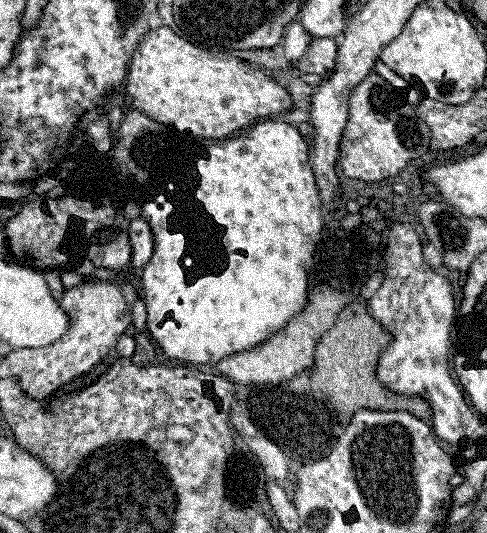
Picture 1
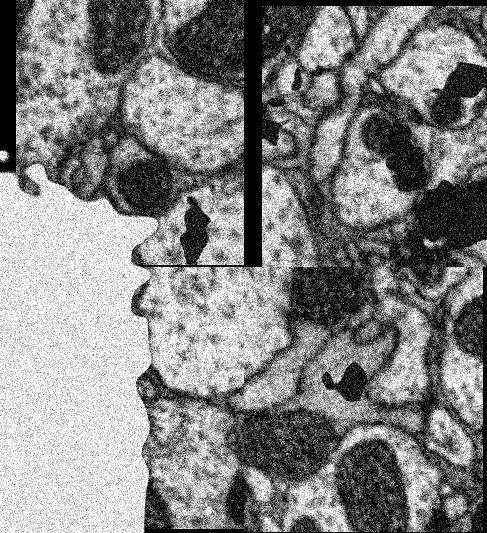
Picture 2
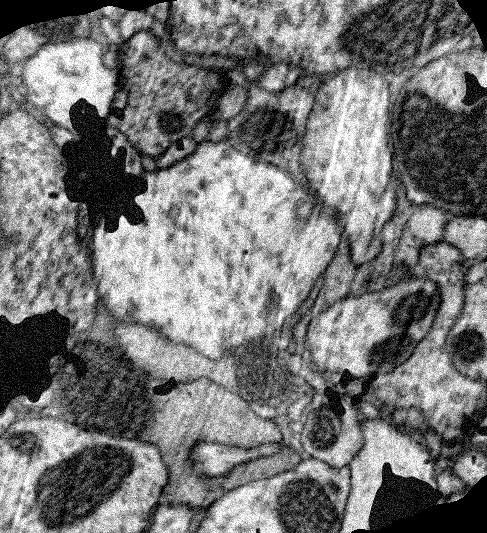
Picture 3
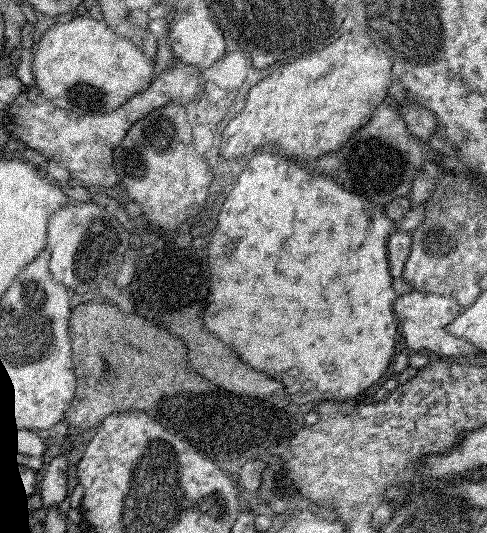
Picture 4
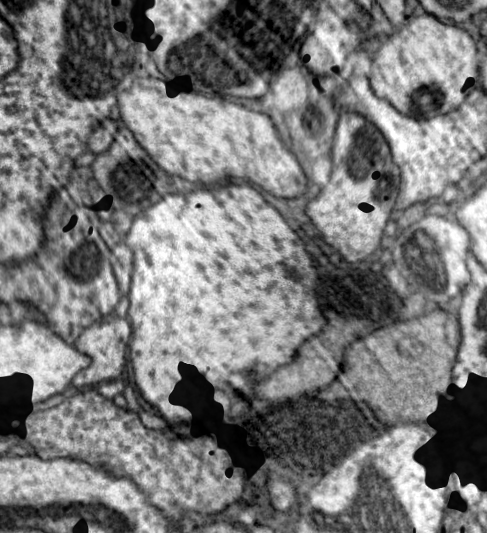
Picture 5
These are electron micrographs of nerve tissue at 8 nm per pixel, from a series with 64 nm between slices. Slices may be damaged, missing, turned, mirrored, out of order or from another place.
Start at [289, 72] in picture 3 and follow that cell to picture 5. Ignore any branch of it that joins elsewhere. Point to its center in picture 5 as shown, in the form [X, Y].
[100, 141]

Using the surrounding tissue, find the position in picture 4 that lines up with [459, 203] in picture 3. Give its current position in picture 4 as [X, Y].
[238, 25]

